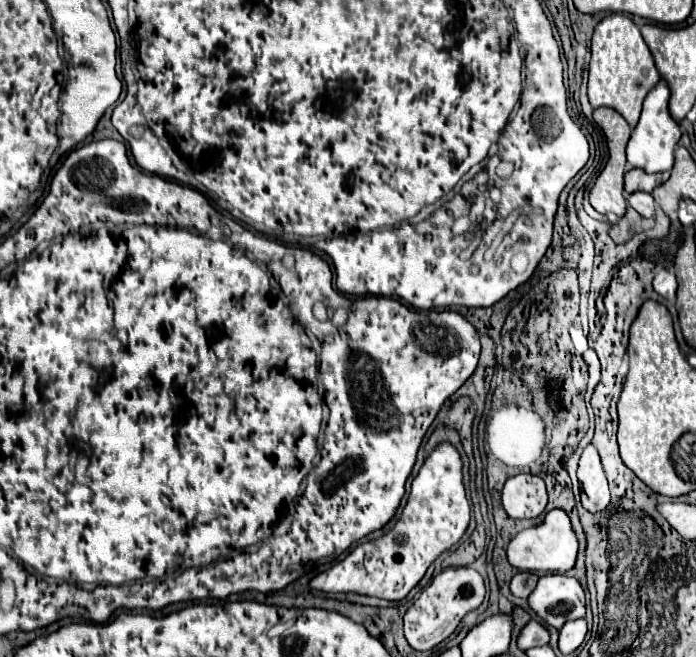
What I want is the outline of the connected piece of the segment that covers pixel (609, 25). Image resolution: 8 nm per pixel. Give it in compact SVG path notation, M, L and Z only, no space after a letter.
M612 13L604 17L596 25L592 37L592 59L590 59L590 73L588 73L588 97L592 107L594 109L612 107L630 123L630 127L634 127L640 117L642 101L646 93L658 81L660 81L660 73L634 21L622 13Z

